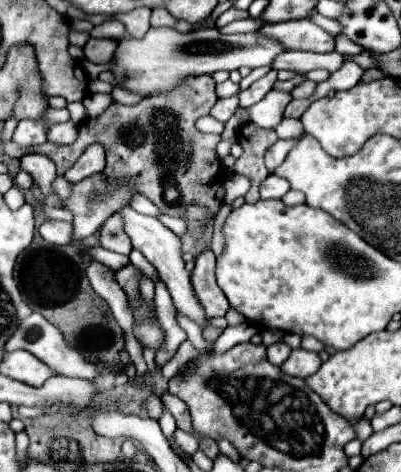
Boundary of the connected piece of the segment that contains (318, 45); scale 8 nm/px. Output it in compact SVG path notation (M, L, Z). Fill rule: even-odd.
M309 18L291 20L281 24L267 24L259 30L263 36L279 40L287 50L311 50L311 52L333 52L335 36L325 32Z

